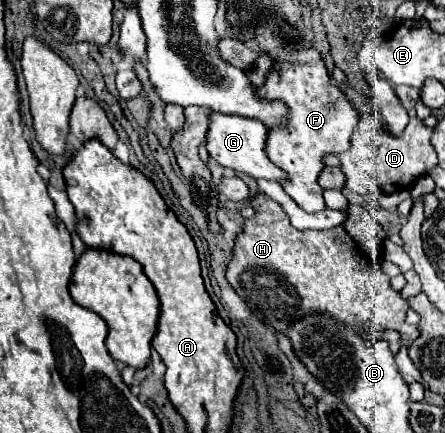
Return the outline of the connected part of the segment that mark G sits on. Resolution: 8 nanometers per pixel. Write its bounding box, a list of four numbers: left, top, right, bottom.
[206,112,288,184]

